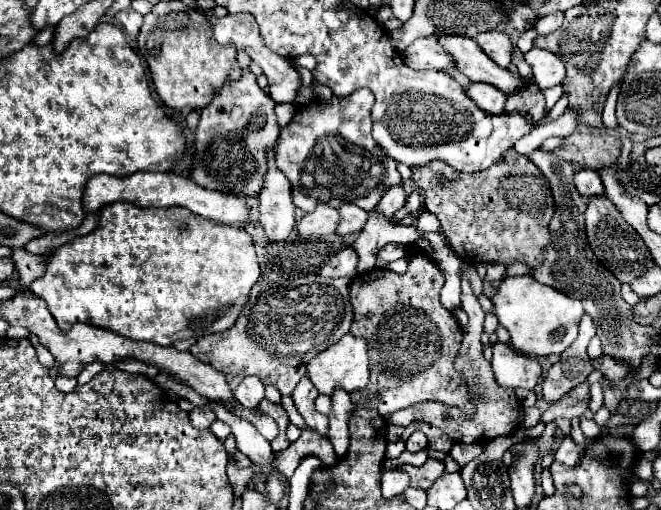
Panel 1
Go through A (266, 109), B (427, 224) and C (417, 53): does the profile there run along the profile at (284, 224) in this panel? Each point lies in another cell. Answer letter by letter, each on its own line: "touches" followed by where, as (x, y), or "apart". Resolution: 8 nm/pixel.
A: touches (265, 168)
B: apart
C: apart

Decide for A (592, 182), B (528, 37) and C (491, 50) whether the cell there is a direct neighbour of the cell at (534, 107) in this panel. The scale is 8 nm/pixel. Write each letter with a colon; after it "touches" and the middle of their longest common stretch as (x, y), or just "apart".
A: apart
B: apart
C: apart

